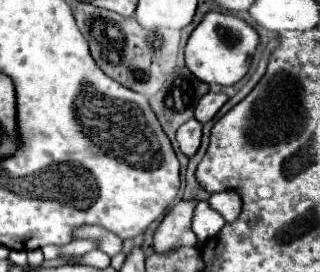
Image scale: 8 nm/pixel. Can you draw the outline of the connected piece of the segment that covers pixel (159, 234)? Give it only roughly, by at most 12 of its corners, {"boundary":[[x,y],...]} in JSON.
{"boundary":[[180,200],[154,234],[154,252],[198,248],[194,200]]}

